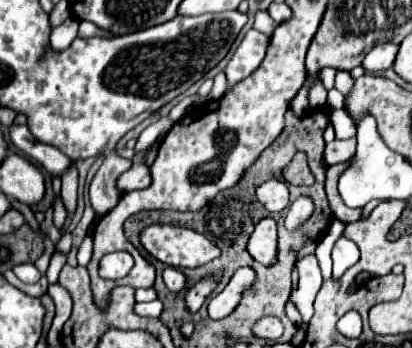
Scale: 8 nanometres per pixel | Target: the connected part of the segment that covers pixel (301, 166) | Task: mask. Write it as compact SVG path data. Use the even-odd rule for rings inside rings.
M299 151L291 159L291 163L283 169L283 177L291 185L313 185L315 179L313 179L313 175L311 175L311 171L307 167L307 157L305 157L303 151Z

